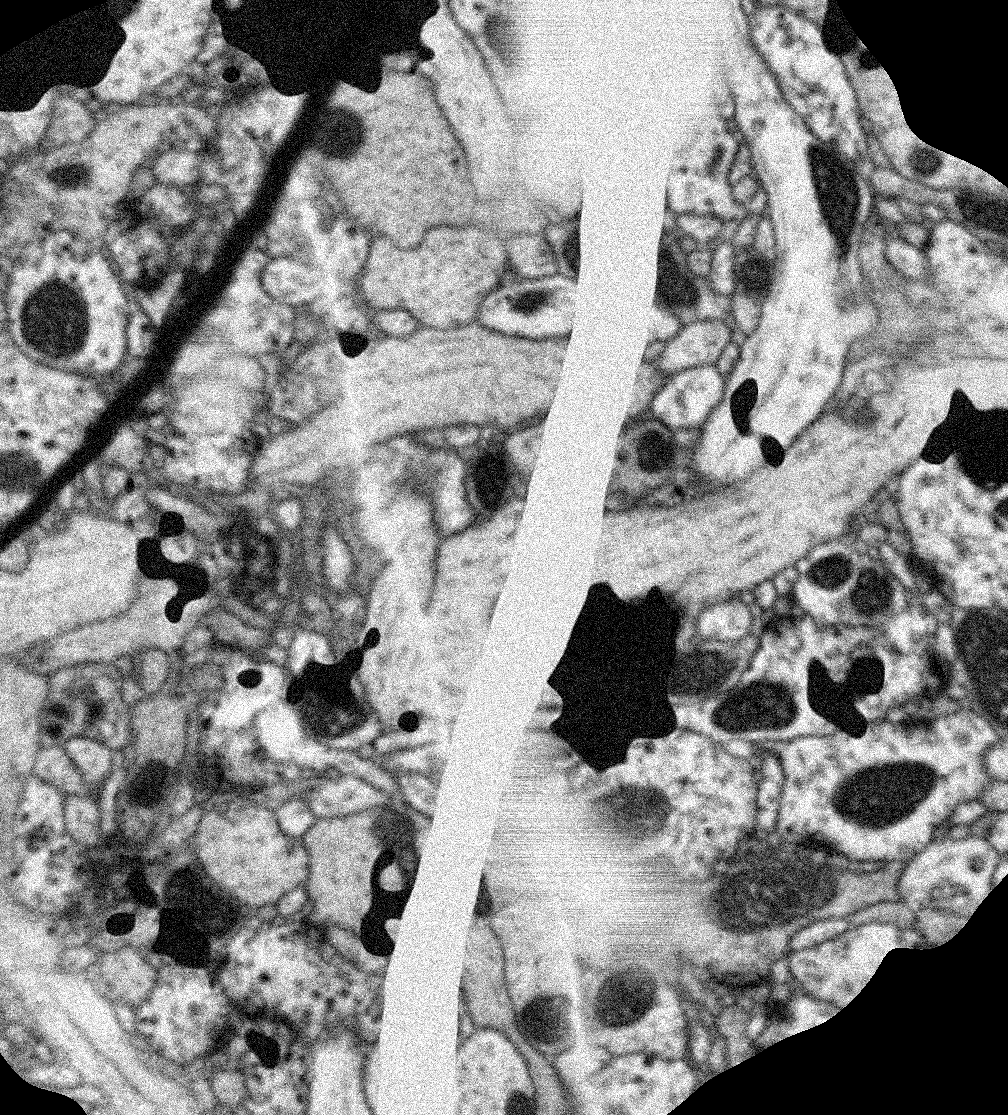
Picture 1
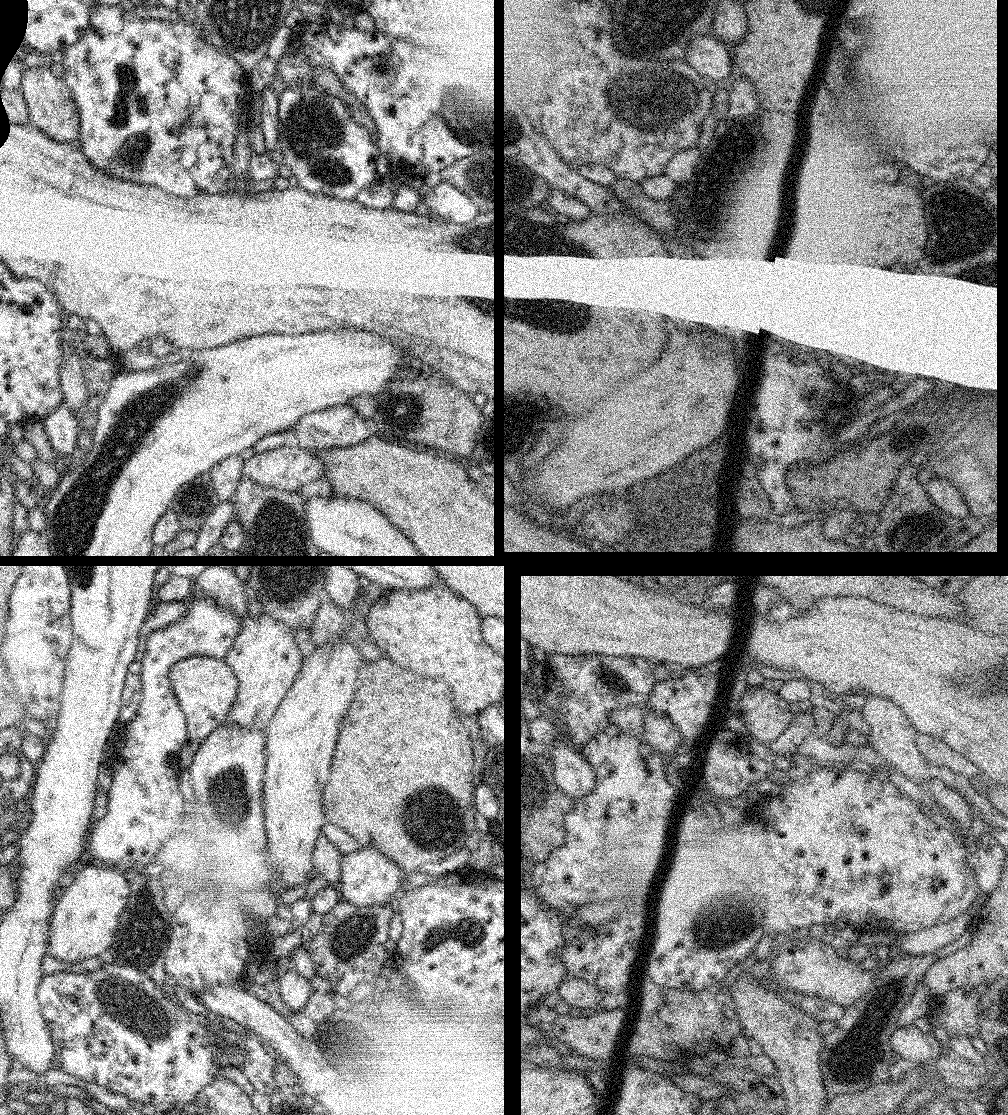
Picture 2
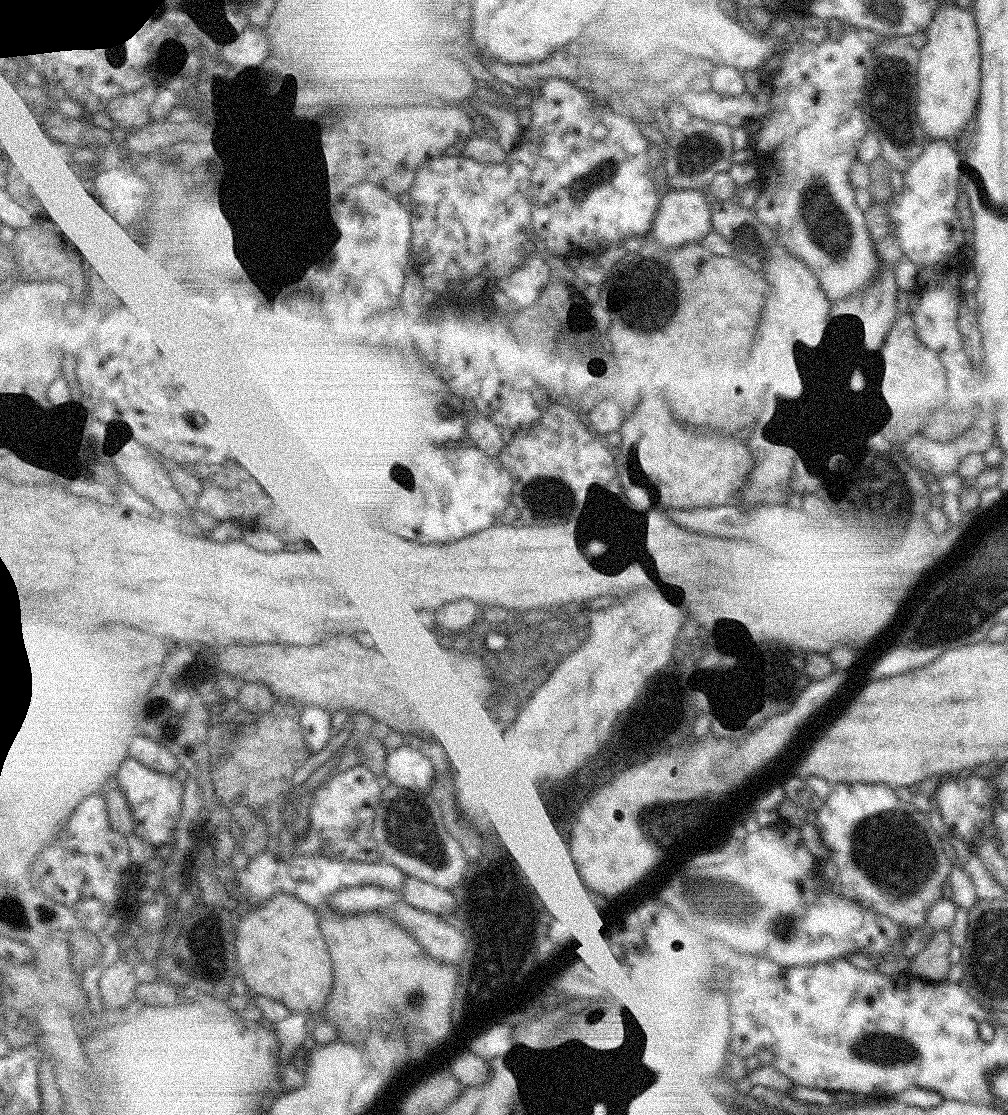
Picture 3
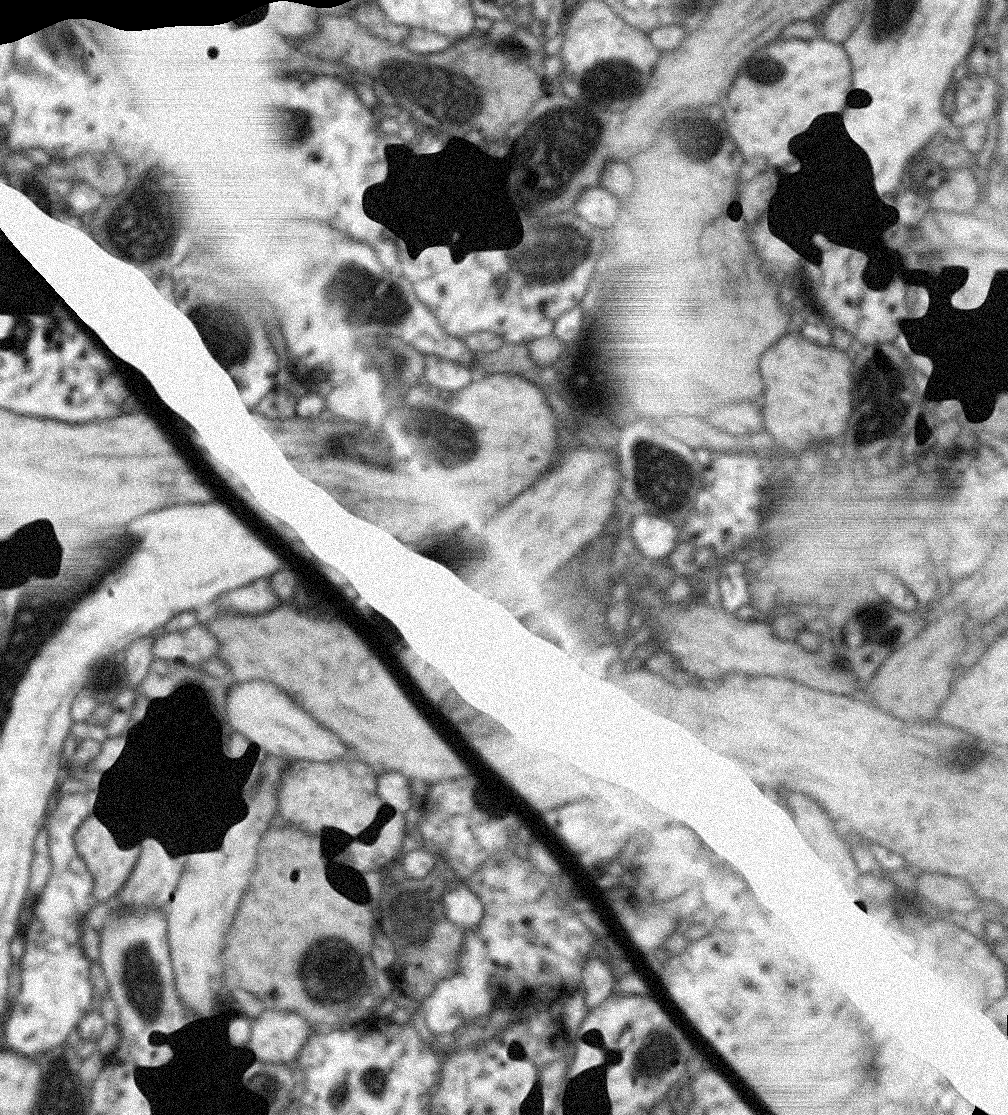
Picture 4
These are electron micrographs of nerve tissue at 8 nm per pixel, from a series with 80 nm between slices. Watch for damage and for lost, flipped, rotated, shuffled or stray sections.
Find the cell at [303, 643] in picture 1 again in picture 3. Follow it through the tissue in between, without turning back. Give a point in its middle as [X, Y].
[404, 766]

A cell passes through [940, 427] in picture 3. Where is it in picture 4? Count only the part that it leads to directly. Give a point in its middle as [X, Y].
[83, 782]

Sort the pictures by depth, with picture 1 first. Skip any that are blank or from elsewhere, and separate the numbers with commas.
1, 2, 4, 3

